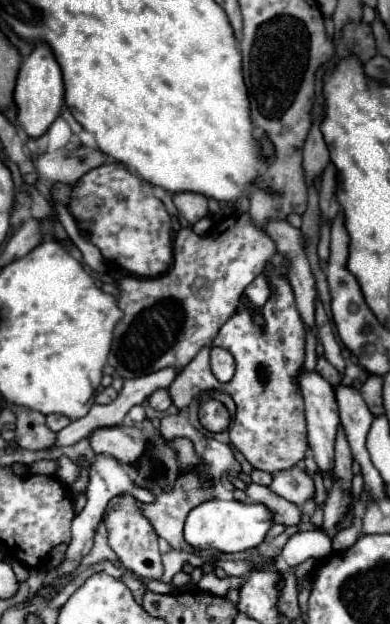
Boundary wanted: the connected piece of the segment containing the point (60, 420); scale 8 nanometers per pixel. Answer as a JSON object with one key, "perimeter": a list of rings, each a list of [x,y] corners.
{"perimeter":[[[47,415],[47,427],[51,429],[51,431],[59,431],[59,429],[63,429],[63,427],[67,427],[71,423],[71,419],[69,417],[65,417],[65,415]]]}

